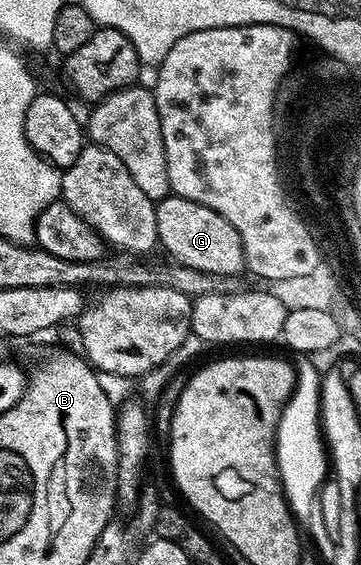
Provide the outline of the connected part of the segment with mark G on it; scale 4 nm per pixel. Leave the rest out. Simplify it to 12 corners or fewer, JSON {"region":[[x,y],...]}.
{"region":[[176,194],[156,201],[160,247],[183,267],[246,271],[227,218]]}

